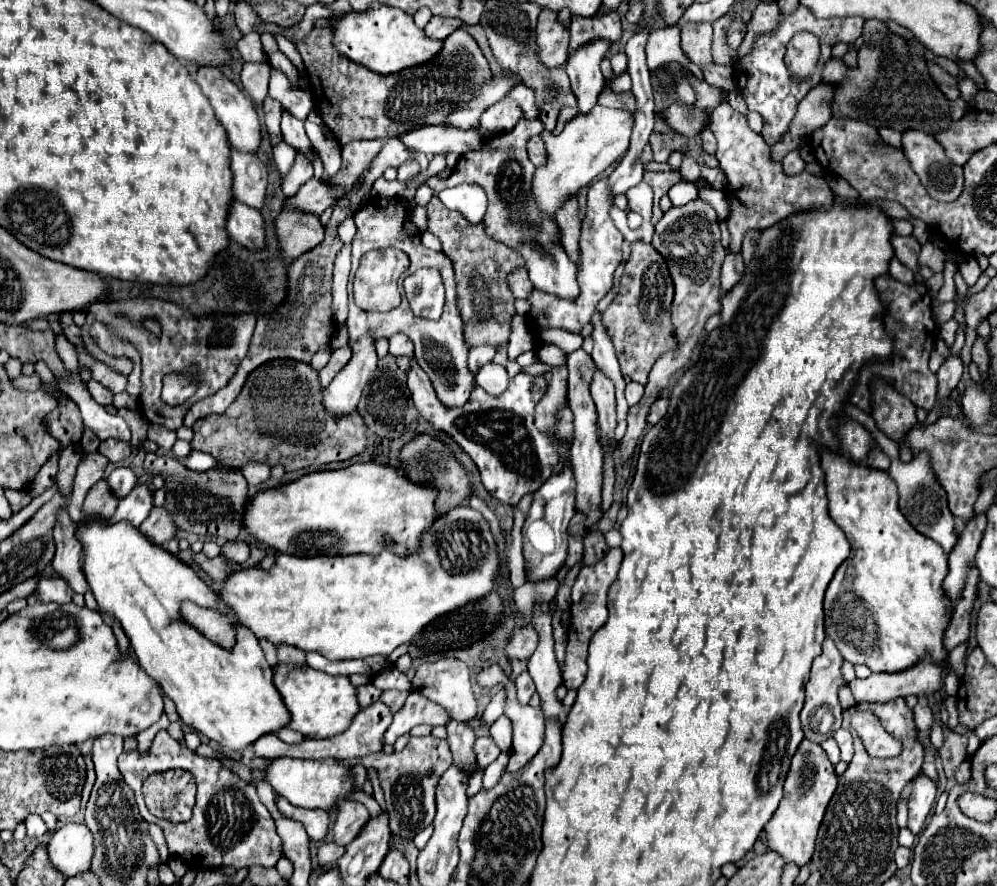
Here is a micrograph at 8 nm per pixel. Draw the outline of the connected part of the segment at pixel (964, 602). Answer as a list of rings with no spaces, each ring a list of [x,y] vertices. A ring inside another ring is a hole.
[[[972,565],[970,571],[968,571],[964,589],[960,591],[958,605],[954,605],[952,621],[950,621],[948,631],[946,631],[946,637],[944,637],[944,643],[946,643],[946,649],[948,651],[952,651],[962,641],[966,641],[968,635],[970,635],[972,607],[974,607],[974,601],[978,597],[978,583],[980,583],[980,575],[978,575],[978,569]]]

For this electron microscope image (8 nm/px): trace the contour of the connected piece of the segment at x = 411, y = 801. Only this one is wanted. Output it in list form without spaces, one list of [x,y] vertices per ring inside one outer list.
[[[428,735],[428,737],[410,737],[408,745],[402,751],[394,751],[392,755],[386,755],[380,751],[362,759],[342,761],[342,763],[352,767],[356,763],[362,763],[366,769],[374,767],[378,771],[378,779],[384,791],[386,809],[390,817],[390,829],[394,835],[410,841],[414,839],[416,833],[420,833],[434,821],[434,815],[436,815],[434,789],[440,775],[452,765],[452,753],[448,749],[448,741]]]

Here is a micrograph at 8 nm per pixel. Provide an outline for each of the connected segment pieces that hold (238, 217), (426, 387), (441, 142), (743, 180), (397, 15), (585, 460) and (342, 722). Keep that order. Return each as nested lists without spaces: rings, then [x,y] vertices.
[[[234,201],[230,207],[228,233],[248,251],[262,251],[262,247],[266,247],[266,231],[260,211],[246,207],[238,201]]]
[[[414,355],[410,357],[410,371],[406,375],[412,401],[420,415],[436,431],[450,435],[460,445],[460,449],[476,463],[484,487],[498,501],[518,505],[526,493],[538,491],[538,487],[542,487],[548,477],[562,471],[566,451],[556,445],[556,439],[550,437],[550,433],[542,433],[534,425],[534,407],[544,397],[548,387],[544,375],[520,373],[498,397],[484,393],[482,387],[476,387],[466,407],[454,411],[438,403],[428,375],[416,363]]]
[[[442,125],[418,127],[402,135],[400,139],[406,147],[428,155],[440,155],[440,153],[464,155],[468,151],[480,151],[484,141],[474,131],[446,131]]]
[[[728,103],[716,107],[710,113],[710,129],[718,139],[716,157],[720,161],[720,169],[726,175],[726,199],[730,203],[730,215],[726,219],[730,229],[730,253],[740,253],[742,239],[750,229],[766,229],[778,223],[782,217],[792,215],[794,211],[816,209],[816,207],[830,207],[834,193],[830,191],[828,183],[822,177],[816,177],[808,171],[800,175],[786,175],[782,171],[780,161],[772,161],[770,147],[762,139],[760,133],[754,133],[746,117],[734,111]]]
[[[374,3],[366,15],[354,15],[352,11],[342,19],[330,19],[330,23],[334,25],[334,47],[354,63],[364,65],[366,69],[380,75],[426,65],[442,51],[442,41],[426,37],[424,31],[414,25],[412,15],[394,7],[382,7],[380,3]]]
[[[584,349],[568,355],[568,405],[574,413],[574,443],[570,447],[570,465],[576,479],[576,511],[586,515],[586,531],[590,531],[590,527],[602,519],[602,447],[596,435],[596,407],[590,397],[590,379],[594,369],[596,365]]]
[[[278,665],[274,669],[274,685],[292,713],[290,729],[300,731],[304,737],[326,739],[332,735],[340,735],[350,727],[354,715],[360,711],[358,691],[348,677],[326,675],[322,671],[314,671],[312,667]]]

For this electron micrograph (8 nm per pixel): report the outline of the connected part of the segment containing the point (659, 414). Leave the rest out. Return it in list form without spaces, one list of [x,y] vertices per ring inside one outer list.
[[[664,397],[656,399],[656,401],[650,405],[650,411],[648,411],[648,415],[646,415],[646,421],[648,421],[650,425],[656,425],[656,423],[666,415],[666,407],[668,407],[668,399],[664,399]]]

